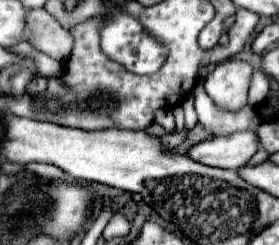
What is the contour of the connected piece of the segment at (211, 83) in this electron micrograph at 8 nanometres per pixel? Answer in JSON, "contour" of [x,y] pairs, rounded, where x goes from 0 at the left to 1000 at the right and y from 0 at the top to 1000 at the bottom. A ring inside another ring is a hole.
{"contour":[[[817,245],[817,253],[796,253],[767,278],[760,302],[738,310],[731,327],[731,359],[746,376],[746,392],[803,449],[824,449],[824,457],[846,457],[860,441],[882,433],[889,416],[889,359],[896,359],[896,318],[903,318],[903,269],[889,253],[867,253],[867,245]]]}

